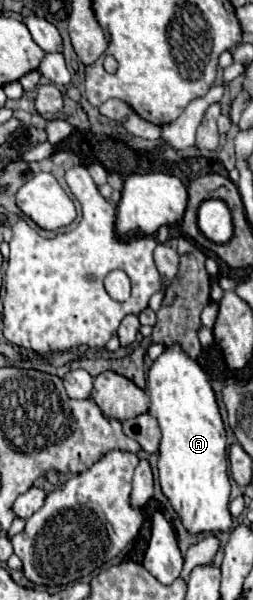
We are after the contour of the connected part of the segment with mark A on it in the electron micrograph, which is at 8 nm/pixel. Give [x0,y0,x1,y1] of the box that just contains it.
[148,345,232,535]

